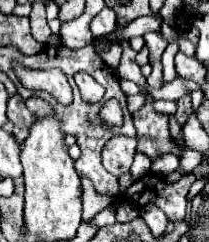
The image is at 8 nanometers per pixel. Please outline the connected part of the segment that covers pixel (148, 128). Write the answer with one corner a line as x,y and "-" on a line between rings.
143,90
143,96
147,98
145,106
133,114
135,128
137,128
137,152
147,154
151,160
155,160
163,150
171,150
173,154
181,154
181,148
177,148
169,136
169,124
167,116
159,114
153,108
155,98

